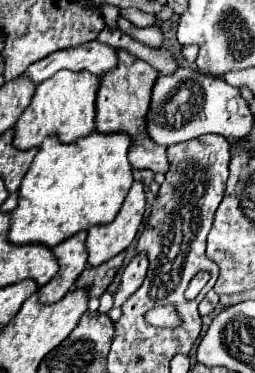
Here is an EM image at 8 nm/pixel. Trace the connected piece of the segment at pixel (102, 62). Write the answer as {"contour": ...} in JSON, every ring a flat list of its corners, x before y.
{"contour":[[98,40,86,42,82,46,66,48,60,52,54,52,46,56,44,60,36,62,26,70,26,74,36,82,44,82,46,78,54,76,58,70,68,68,74,72,88,70,96,76,102,76,102,72,110,72,110,68,116,68,118,64,118,50,110,48,108,44,102,44]]}

